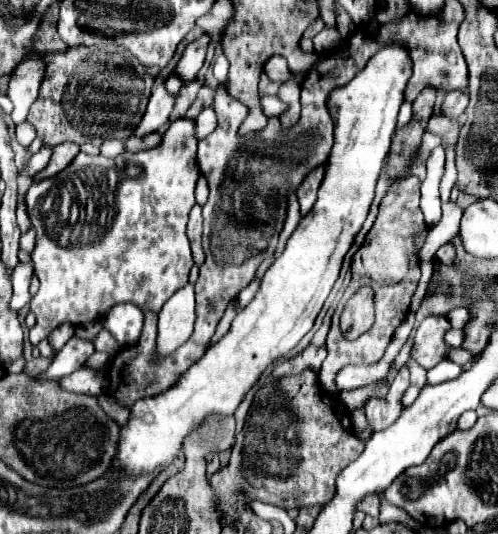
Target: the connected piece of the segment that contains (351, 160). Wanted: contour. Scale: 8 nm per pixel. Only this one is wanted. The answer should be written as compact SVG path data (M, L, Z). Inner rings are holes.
M391 45L375 53L365 69L347 85L335 87L329 93L327 109L335 123L335 145L327 161L317 203L301 219L285 251L265 271L255 299L237 311L231 329L179 377L179 383L159 395L143 397L133 405L117 443L115 459L119 459L121 465L113 463L105 475L137 479L171 465L183 453L185 437L197 431L205 417L233 415L263 371L289 353L301 337L311 331L315 317L339 277L343 257L369 213L375 185L395 133L411 67L413 63L405 47Z

